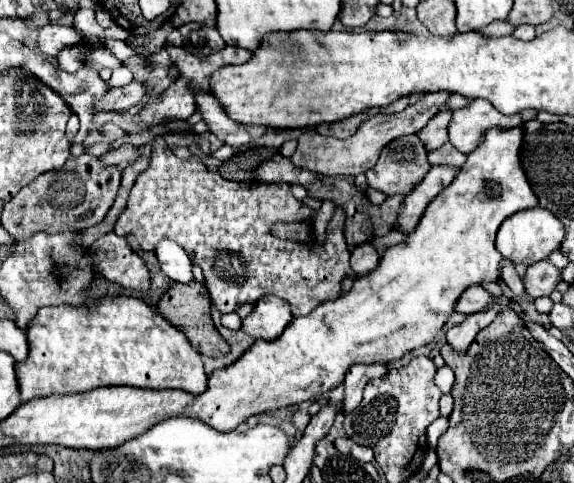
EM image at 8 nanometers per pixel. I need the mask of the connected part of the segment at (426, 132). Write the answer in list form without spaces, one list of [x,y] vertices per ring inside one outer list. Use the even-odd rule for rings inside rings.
[[[443,110],[439,112],[437,116],[433,116],[429,120],[429,124],[417,134],[419,140],[425,144],[427,152],[431,150],[437,150],[439,146],[443,146],[449,138],[449,132],[447,132],[447,126],[449,126],[449,118],[451,118],[451,110]]]

